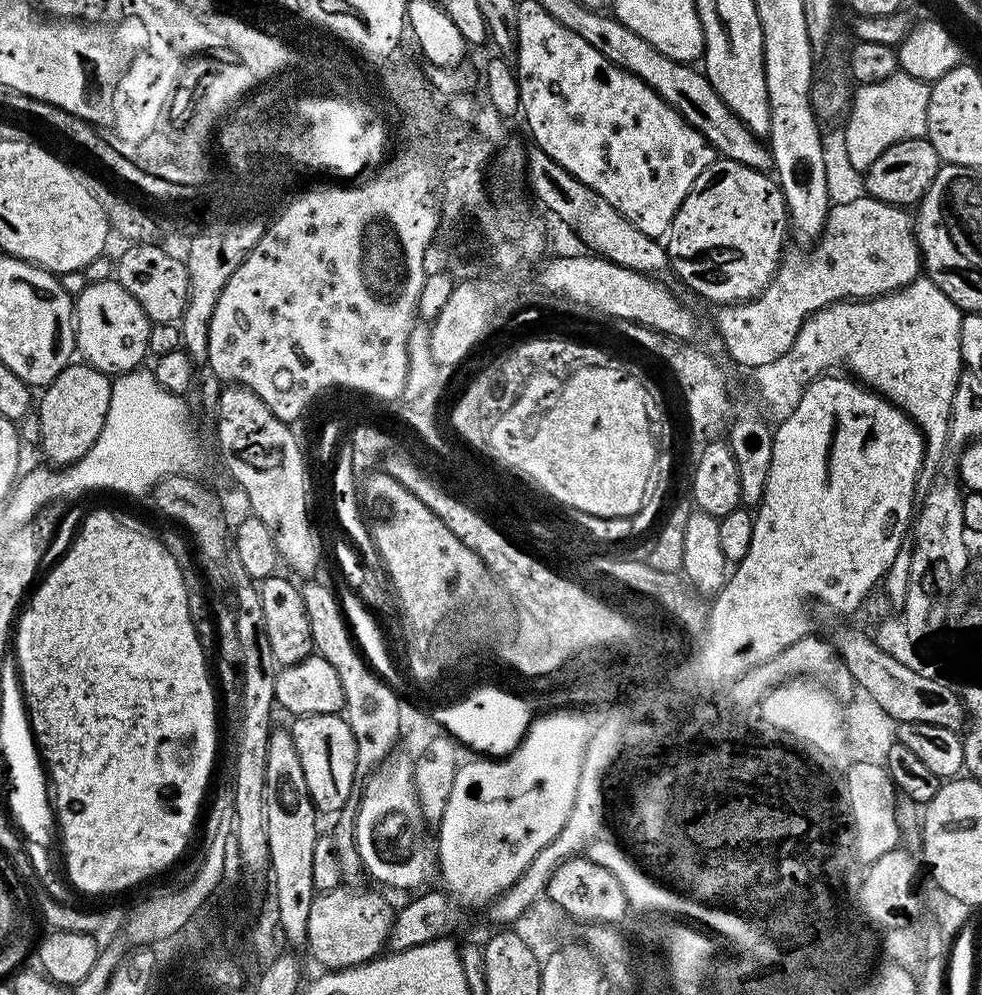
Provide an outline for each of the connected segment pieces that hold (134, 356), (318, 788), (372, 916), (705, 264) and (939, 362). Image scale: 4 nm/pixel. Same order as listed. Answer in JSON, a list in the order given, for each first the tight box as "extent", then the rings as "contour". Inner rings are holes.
[{"extent":[74,280,152,378],"contour":[[[117,280],[85,283],[84,289],[74,297],[74,323],[76,325],[76,352],[85,364],[94,366],[115,378],[141,367],[144,356],[149,355],[148,339],[152,329],[146,310]]]},{"extent":[290,714,358,813],"contour":[[[318,714],[317,716],[297,716],[291,721],[290,733],[293,744],[297,748],[298,759],[302,764],[302,771],[306,778],[306,788],[312,799],[317,813],[332,812],[339,813],[341,806],[347,800],[353,799],[352,783],[358,780],[356,775],[356,743],[354,734],[350,734],[350,726],[344,720],[343,715]]]},{"extent":[306,886,394,970],"contour":[[[347,886],[316,894],[306,923],[306,948],[324,970],[357,968],[385,951],[392,929],[394,908],[376,892],[351,892]]]},{"extent":[666,158,790,306],"contour":[[[723,158],[713,159],[710,166],[706,166],[706,170],[702,170],[702,174],[698,174],[698,178],[694,178],[694,186],[690,186],[690,194],[686,194],[686,198],[682,202],[682,206],[678,206],[678,214],[674,214],[672,224],[666,233],[666,249],[668,253],[668,262],[671,271],[676,271],[680,275],[680,280],[692,292],[697,292],[704,300],[713,300],[713,305],[723,306],[726,304],[741,304],[743,300],[752,300],[760,291],[765,288],[772,280],[772,275],[776,273],[776,268],[782,259],[782,253],[785,251],[784,232],[789,231],[790,221],[788,219],[788,207],[784,201],[784,195],[779,184],[767,171],[759,168],[751,168],[750,166],[742,166],[733,160]]]},{"extent":[787,278,962,498],"contour":[[[918,278],[914,282],[910,282],[905,288],[900,288],[897,292],[887,292],[884,296],[873,296],[871,300],[841,300],[839,304],[831,304],[822,310],[818,310],[814,315],[805,319],[804,325],[798,330],[796,340],[792,344],[792,351],[788,353],[787,358],[790,360],[791,369],[794,370],[796,378],[801,382],[811,382],[817,376],[831,373],[833,370],[847,370],[859,383],[865,388],[873,391],[878,396],[883,396],[889,400],[896,408],[901,408],[903,412],[910,417],[911,420],[920,427],[924,434],[924,467],[920,477],[916,479],[916,495],[923,498],[927,496],[934,483],[934,476],[930,473],[939,466],[944,460],[944,451],[949,451],[948,435],[950,434],[950,414],[954,406],[954,394],[957,388],[961,387],[960,372],[962,373],[962,365],[960,362],[960,317],[962,313],[960,308],[954,302],[950,302],[950,298],[946,298],[946,294],[942,294],[942,290],[938,290],[938,286],[934,286],[934,282],[927,278]]]}]

